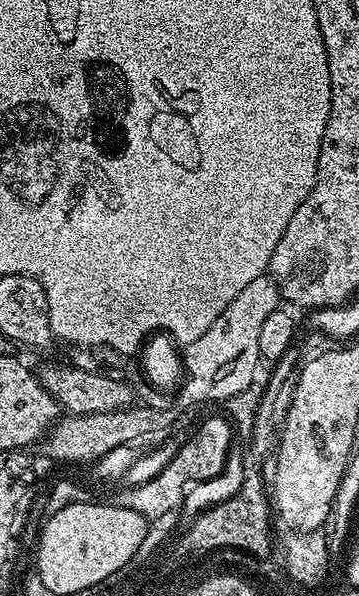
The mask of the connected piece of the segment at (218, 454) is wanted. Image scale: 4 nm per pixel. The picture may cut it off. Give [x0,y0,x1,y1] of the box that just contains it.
[110,416,233,521]

